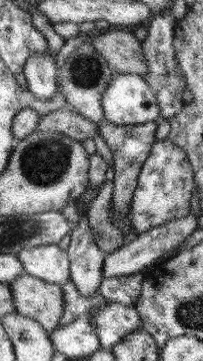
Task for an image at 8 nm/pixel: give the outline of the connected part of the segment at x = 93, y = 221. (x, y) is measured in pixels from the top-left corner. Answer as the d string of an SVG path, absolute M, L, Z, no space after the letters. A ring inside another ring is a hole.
M105 179L99 188L98 195L90 201L86 211L90 229L94 233L94 243L106 255L117 250L127 241L121 229L108 216L113 202L113 184L112 180Z

